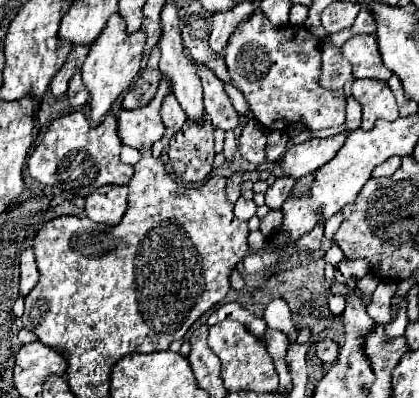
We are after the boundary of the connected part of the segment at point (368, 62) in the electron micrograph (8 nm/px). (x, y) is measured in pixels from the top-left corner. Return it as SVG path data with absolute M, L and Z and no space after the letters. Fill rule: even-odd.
M353 35L341 47L341 53L347 61L351 61L355 79L387 81L393 75L393 71L385 69L373 35Z

